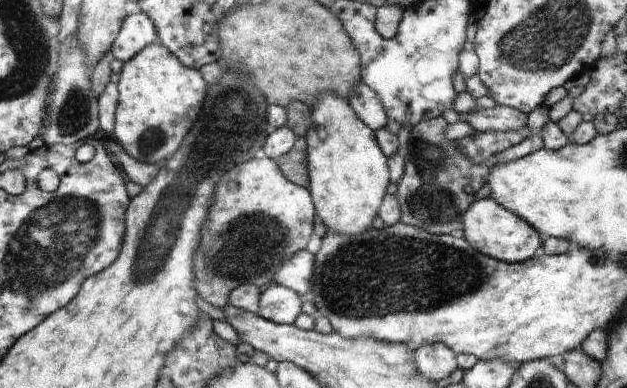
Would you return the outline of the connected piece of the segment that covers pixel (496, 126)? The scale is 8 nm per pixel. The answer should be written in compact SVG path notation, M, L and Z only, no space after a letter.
M495 105L491 109L478 106L476 110L459 113L460 120L469 124L474 132L508 132L527 124L527 115L515 113L512 107Z

